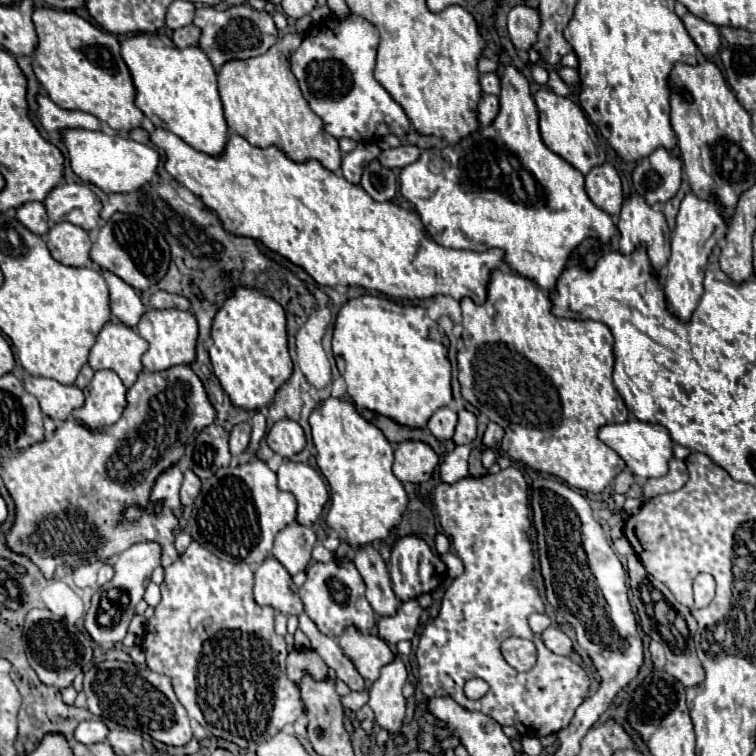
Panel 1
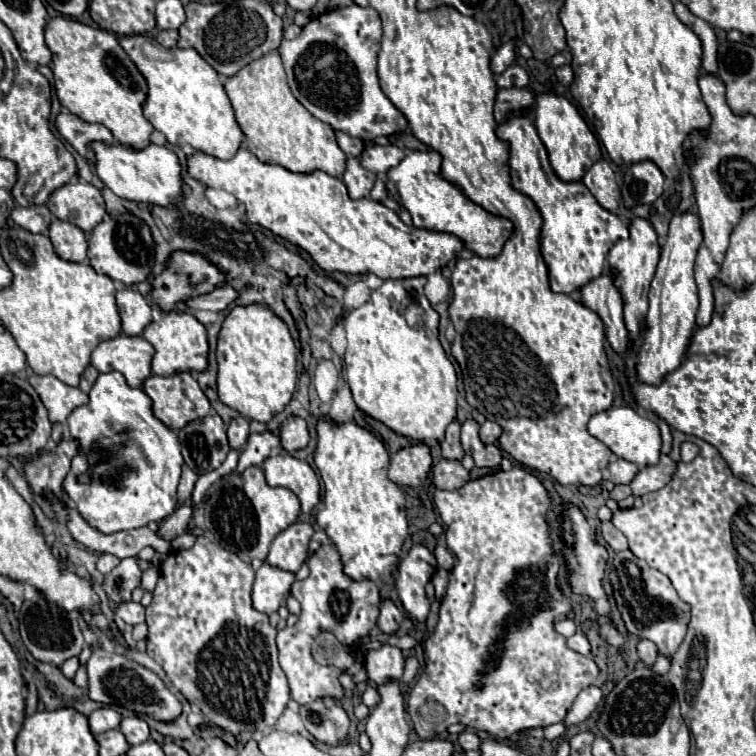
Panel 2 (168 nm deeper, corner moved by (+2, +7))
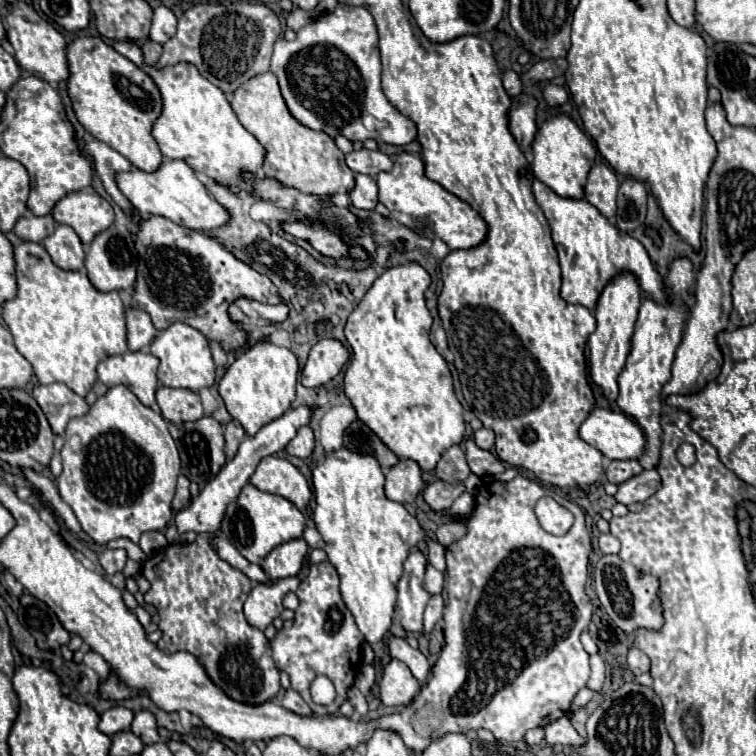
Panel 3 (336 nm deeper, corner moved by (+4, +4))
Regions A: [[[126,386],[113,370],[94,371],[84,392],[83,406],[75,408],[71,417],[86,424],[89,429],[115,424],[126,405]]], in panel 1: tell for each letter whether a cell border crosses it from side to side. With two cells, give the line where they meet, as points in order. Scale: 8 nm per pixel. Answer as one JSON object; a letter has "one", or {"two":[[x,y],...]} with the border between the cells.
{"A":"one"}

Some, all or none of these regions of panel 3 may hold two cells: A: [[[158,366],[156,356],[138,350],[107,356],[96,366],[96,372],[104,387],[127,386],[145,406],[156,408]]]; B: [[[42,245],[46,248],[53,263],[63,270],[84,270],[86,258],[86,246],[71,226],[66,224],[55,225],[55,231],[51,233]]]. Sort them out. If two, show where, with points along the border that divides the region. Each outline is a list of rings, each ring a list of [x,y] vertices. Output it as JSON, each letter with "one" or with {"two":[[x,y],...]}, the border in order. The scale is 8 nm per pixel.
{"A":"one","B":"one"}

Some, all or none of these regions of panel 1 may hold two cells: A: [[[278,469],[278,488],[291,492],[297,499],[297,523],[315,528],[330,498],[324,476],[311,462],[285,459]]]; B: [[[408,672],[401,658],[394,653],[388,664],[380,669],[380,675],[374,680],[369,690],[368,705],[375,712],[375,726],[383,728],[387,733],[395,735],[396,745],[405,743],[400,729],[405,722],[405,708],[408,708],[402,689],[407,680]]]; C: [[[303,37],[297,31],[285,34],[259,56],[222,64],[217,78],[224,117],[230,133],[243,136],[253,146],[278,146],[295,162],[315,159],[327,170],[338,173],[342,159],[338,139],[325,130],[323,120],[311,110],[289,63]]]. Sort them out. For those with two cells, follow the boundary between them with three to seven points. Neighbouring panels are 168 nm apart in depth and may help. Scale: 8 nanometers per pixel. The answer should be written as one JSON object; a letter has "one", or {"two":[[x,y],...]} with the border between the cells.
{"A":"one","B":"one","C":"one"}

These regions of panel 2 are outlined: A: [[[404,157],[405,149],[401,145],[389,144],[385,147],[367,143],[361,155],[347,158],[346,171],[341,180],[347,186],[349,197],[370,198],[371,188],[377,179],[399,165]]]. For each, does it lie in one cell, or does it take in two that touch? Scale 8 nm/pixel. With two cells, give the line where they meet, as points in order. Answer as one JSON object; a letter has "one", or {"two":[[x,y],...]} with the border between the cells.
{"A":{"two":[[358,157],[357,159],[363,168],[379,176]]}}

